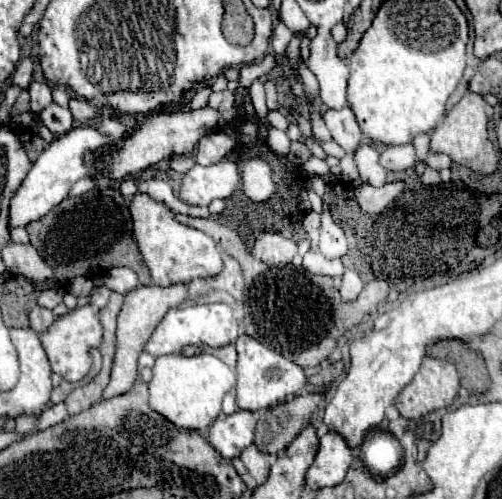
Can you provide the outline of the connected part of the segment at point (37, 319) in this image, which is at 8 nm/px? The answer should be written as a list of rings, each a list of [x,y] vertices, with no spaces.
[[[34,305],[32,311],[30,311],[30,327],[32,327],[36,333],[46,331],[46,329],[52,325],[54,319],[56,319],[54,313],[48,311],[48,309],[44,309],[44,307],[40,307],[40,305]]]

